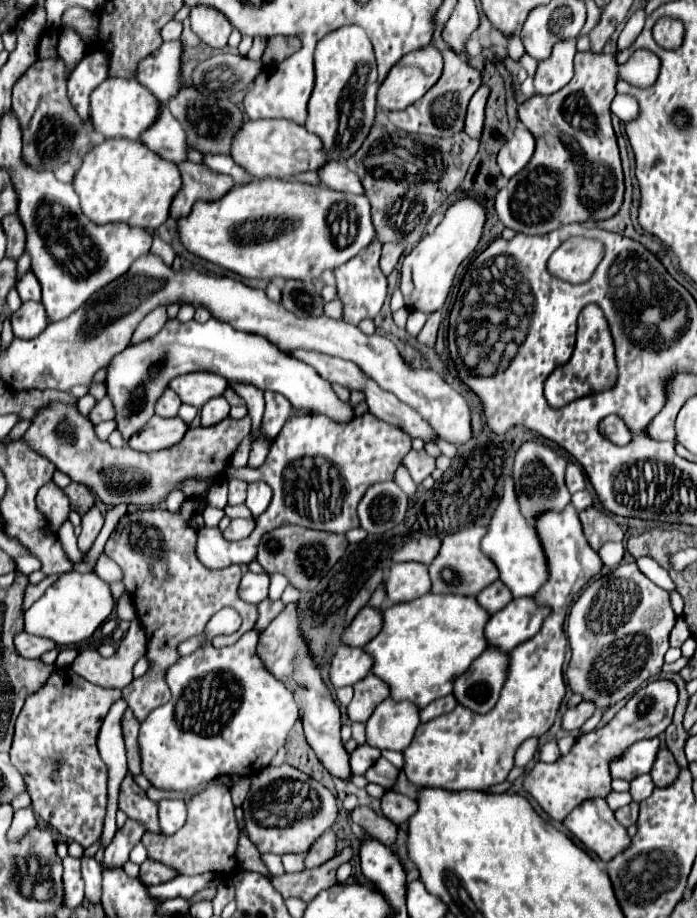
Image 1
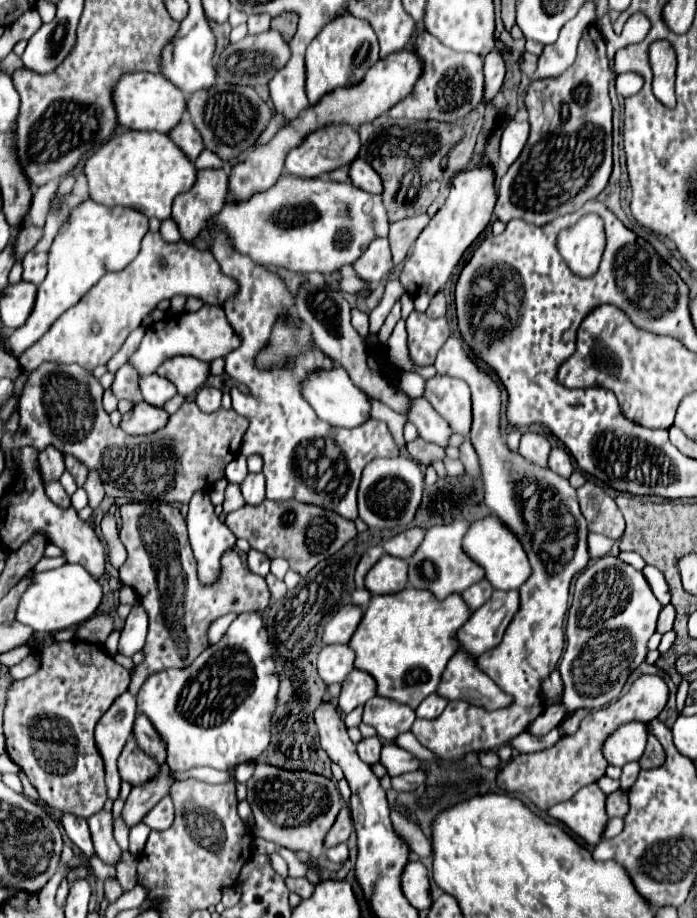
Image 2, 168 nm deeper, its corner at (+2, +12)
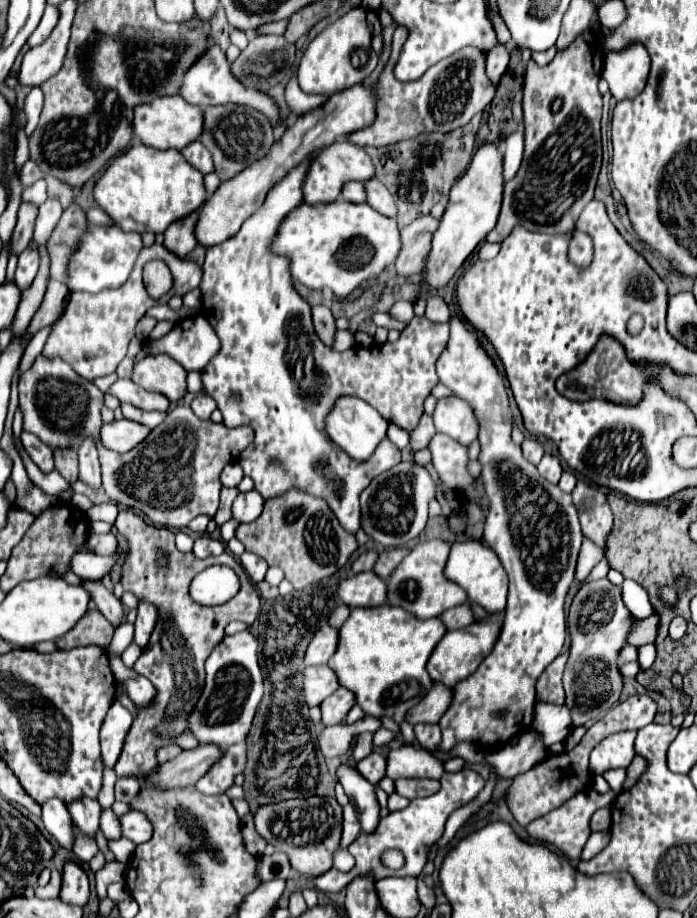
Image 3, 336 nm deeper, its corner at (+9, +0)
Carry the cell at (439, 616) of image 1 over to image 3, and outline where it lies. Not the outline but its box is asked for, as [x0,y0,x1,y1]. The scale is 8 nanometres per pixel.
[328,604,446,744]

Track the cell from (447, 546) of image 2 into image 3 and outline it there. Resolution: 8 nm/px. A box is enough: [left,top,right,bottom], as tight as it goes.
[386,540,468,620]

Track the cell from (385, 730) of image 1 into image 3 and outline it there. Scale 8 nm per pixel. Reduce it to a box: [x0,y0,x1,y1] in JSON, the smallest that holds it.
[318,716,380,758]

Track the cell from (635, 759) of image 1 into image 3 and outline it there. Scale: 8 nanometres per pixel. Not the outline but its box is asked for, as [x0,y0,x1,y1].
[590,732,636,774]

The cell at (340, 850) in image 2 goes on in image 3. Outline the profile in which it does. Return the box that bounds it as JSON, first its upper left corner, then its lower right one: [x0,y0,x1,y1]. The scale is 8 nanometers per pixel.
[334,848,356,872]

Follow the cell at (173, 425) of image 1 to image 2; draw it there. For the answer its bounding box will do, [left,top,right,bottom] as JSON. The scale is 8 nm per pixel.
[121,402,169,436]

